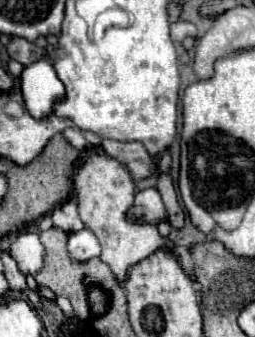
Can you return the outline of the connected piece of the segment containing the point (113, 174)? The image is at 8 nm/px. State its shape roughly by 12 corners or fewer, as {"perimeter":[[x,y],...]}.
{"perimeter":[[92,151],[74,173],[82,223],[118,279],[174,243],[128,219],[136,183]]}

